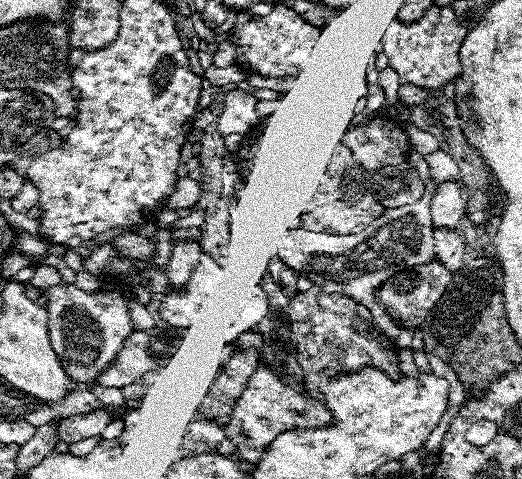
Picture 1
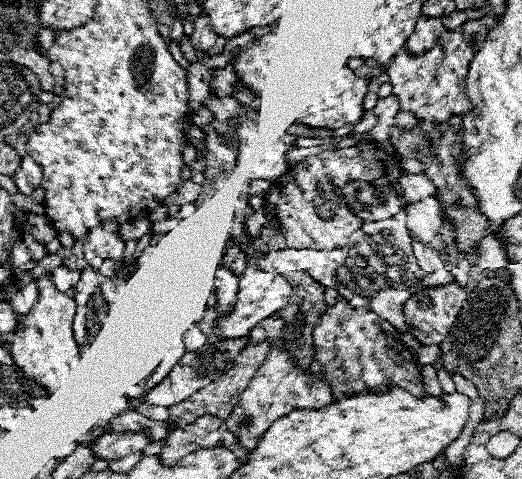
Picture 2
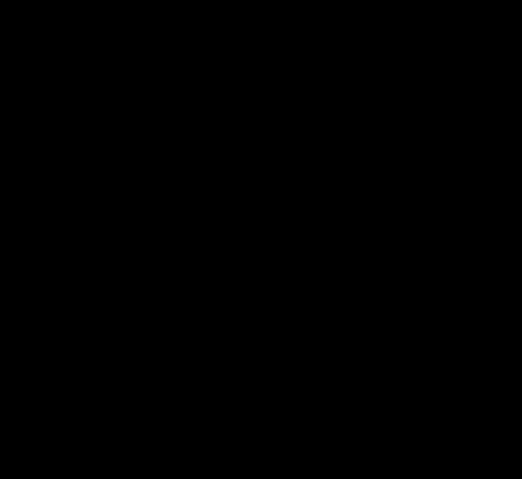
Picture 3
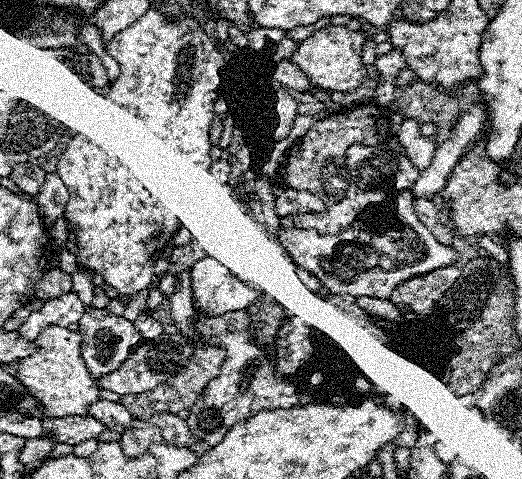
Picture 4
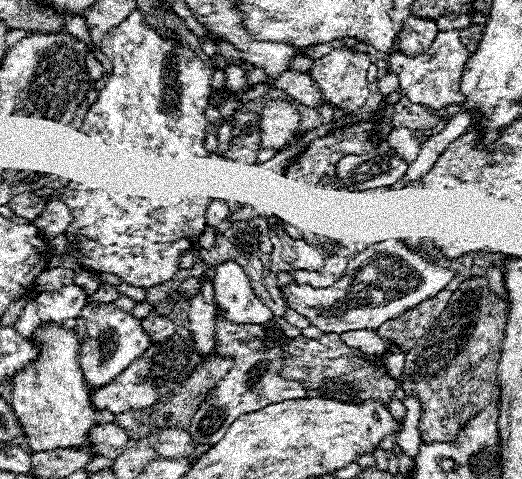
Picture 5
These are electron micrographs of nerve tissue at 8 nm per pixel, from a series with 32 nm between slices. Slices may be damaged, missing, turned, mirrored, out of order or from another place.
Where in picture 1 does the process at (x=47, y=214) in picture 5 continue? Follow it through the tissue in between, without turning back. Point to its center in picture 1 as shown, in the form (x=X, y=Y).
(x=28, y=199)

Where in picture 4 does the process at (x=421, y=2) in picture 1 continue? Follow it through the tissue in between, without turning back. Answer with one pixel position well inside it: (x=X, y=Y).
(x=425, y=2)

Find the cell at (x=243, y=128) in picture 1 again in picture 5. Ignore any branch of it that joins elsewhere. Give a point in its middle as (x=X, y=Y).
(x=280, y=123)

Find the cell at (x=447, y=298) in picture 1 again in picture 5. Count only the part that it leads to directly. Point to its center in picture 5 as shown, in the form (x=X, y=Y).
(x=455, y=366)

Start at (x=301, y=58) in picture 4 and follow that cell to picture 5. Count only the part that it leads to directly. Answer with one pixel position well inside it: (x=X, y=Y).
(x=345, y=73)

